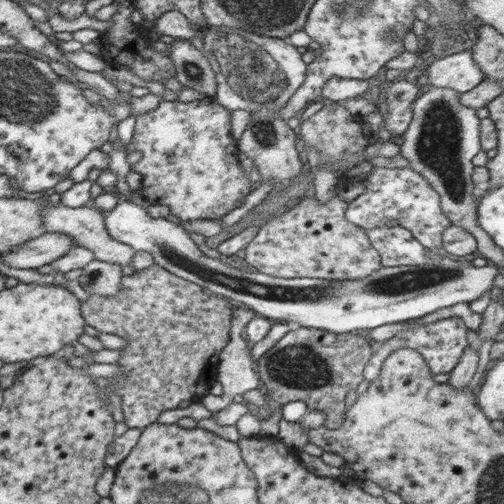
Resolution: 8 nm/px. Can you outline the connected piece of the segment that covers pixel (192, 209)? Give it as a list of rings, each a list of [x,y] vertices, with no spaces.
[[[211,97],[194,102],[179,102],[175,98],[161,101],[158,107],[136,117],[136,128],[126,154],[140,152],[142,158],[131,166],[131,170],[142,175],[141,195],[152,205],[170,208],[179,221],[196,219],[217,220],[234,210],[238,202],[258,185],[257,178],[247,174],[239,164],[237,142],[231,136],[231,111],[217,104]]]

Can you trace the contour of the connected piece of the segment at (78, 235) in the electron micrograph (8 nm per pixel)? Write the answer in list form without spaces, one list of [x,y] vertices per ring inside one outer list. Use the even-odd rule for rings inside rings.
[[[46,203],[42,207],[42,222],[46,233],[59,233],[75,241],[78,247],[88,248],[96,259],[125,266],[132,261],[135,251],[126,244],[113,240],[105,230],[104,215],[100,209],[88,204],[78,208],[70,208],[60,203]]]

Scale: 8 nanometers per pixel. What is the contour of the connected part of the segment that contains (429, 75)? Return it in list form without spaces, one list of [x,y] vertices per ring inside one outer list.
[[[468,46],[465,51],[444,58],[433,58],[423,80],[428,82],[430,87],[452,88],[462,94],[484,80],[484,71],[474,61]]]

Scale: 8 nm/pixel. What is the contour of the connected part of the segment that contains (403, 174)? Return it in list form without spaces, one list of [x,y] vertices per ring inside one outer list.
[[[375,167],[365,181],[366,191],[348,203],[345,219],[362,229],[384,227],[396,222],[406,228],[425,248],[437,250],[442,245],[443,233],[449,228],[450,218],[442,212],[440,195],[418,172],[408,168]]]

